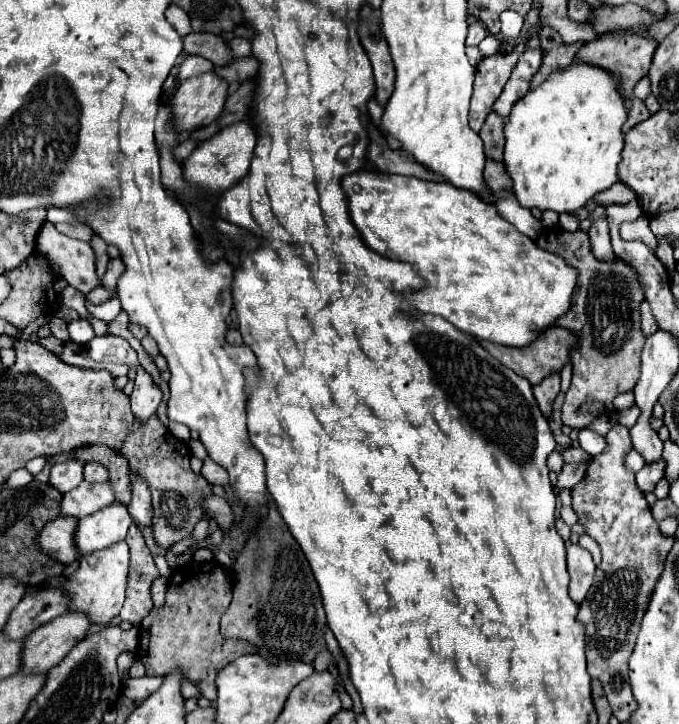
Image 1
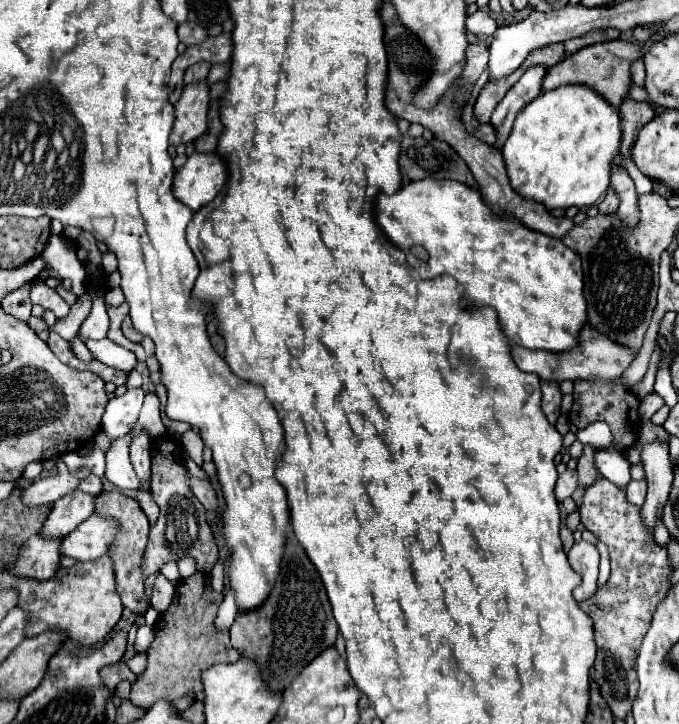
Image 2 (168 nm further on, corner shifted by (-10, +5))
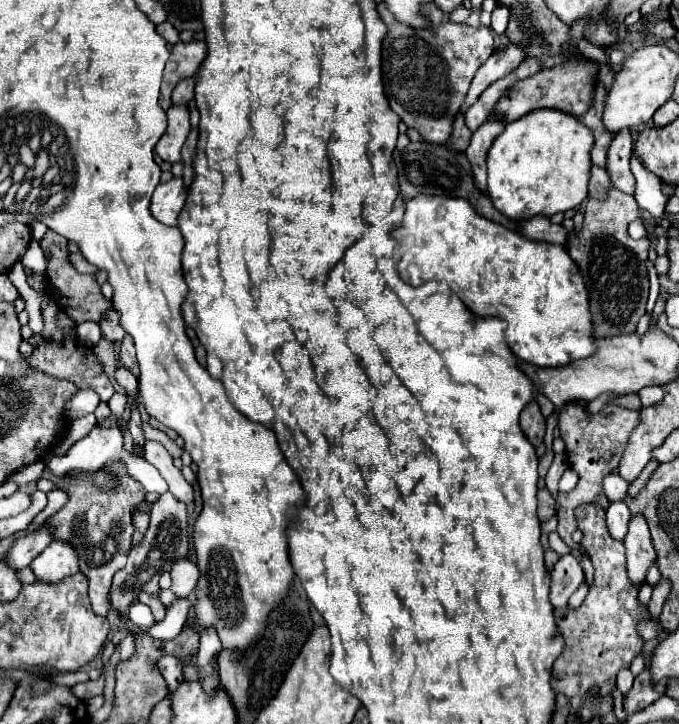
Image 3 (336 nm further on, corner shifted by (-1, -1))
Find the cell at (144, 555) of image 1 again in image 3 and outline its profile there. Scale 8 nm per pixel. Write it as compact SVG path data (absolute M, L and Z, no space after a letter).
M108 462L106 468L120 480L120 488L116 492L110 494L102 492L86 476L70 476L70 488L66 490L70 500L60 512L56 512L52 518L46 520L46 524L54 528L56 540L68 540L70 544L76 546L82 562L80 570L88 576L90 582L88 594L90 594L92 610L98 616L106 616L112 610L112 602L110 602L112 578L118 570L126 566L126 556L132 546L134 526L130 512L138 508L138 504L144 500L146 494L144 488L134 478L128 476L126 468L120 462Z

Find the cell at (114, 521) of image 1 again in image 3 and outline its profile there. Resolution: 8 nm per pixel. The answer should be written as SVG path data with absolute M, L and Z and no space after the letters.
M54 540L42 554L34 558L30 568L40 582L58 582L80 570L78 552L70 542Z

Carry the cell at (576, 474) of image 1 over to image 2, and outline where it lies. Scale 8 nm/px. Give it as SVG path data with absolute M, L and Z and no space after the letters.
M567 470L563 472L559 478L557 478L557 484L555 484L555 496L559 502L563 502L565 498L569 498L573 494L573 490L577 488L577 472L573 470Z

